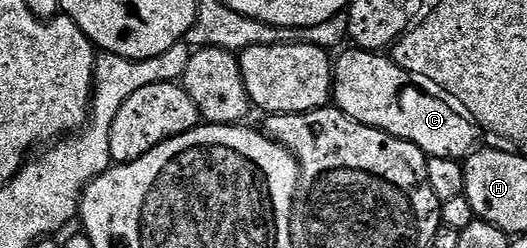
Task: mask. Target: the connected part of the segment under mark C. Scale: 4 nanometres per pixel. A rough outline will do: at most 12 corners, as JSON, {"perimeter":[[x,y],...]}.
{"perimeter":[[377,51],[336,58],[331,101],[351,119],[461,161],[477,122]]}

